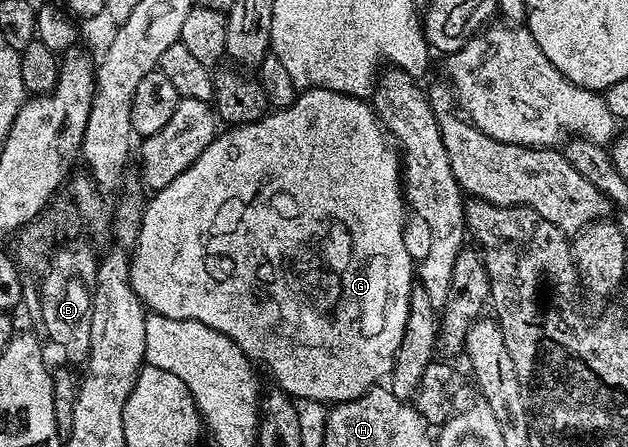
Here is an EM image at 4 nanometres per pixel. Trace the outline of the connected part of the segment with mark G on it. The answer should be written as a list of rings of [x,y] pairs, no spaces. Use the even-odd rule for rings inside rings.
[[[307,89],[299,92],[298,98],[292,102],[289,109],[279,109],[271,112],[256,123],[248,123],[247,125],[236,125],[227,128],[225,131],[219,132],[215,136],[214,142],[204,151],[204,155],[200,155],[200,159],[196,159],[196,163],[192,163],[192,167],[188,167],[188,171],[184,171],[180,175],[176,175],[176,179],[172,179],[172,183],[168,183],[168,187],[157,190],[153,194],[154,197],[150,202],[145,202],[142,210],[142,222],[138,228],[138,240],[133,242],[132,256],[130,257],[130,285],[136,291],[136,295],[140,298],[143,306],[149,307],[153,312],[160,313],[170,319],[188,319],[189,321],[199,321],[208,327],[212,327],[216,331],[220,331],[224,335],[228,335],[237,345],[242,348],[243,353],[247,357],[254,359],[258,357],[262,361],[266,361],[268,368],[274,372],[277,388],[282,392],[290,394],[294,399],[312,399],[323,403],[337,403],[339,401],[351,401],[360,395],[364,395],[369,389],[375,388],[381,379],[389,378],[392,367],[394,366],[394,356],[400,347],[400,339],[404,339],[404,323],[408,323],[408,303],[410,302],[410,293],[414,290],[416,284],[416,261],[410,258],[410,249],[406,246],[406,237],[402,234],[402,209],[404,213],[404,194],[400,184],[400,159],[392,148],[391,142],[388,140],[387,134],[378,123],[378,117],[374,113],[373,108],[361,97],[350,97],[346,93],[337,93],[331,89]]]

